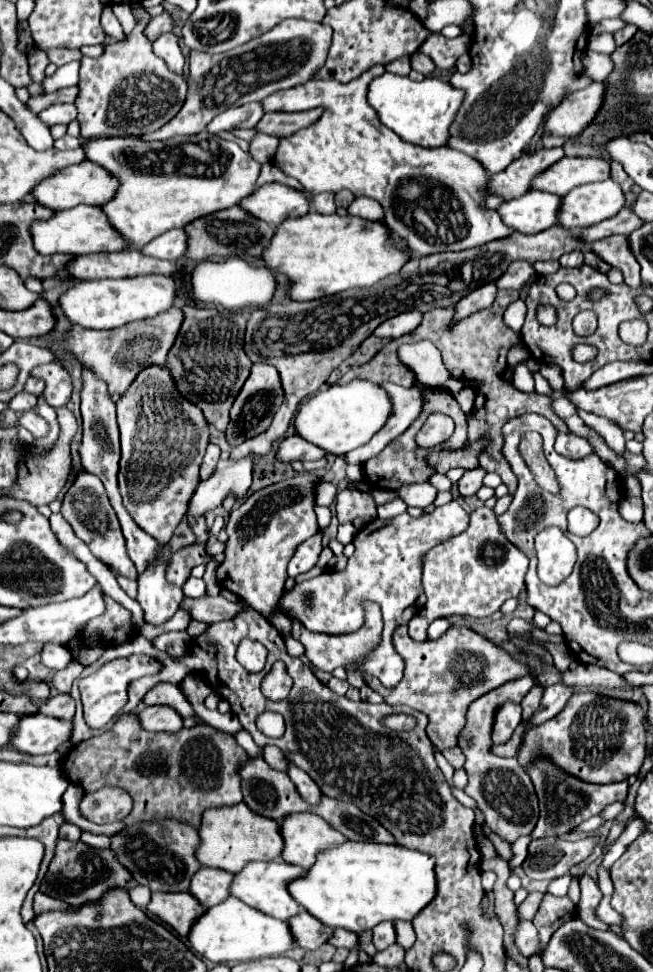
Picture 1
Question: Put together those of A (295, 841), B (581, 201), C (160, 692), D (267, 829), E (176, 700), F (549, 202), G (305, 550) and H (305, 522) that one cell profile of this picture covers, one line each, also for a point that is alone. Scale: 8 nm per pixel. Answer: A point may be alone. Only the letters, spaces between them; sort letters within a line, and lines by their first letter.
A
B
C E
D
F
G
H

